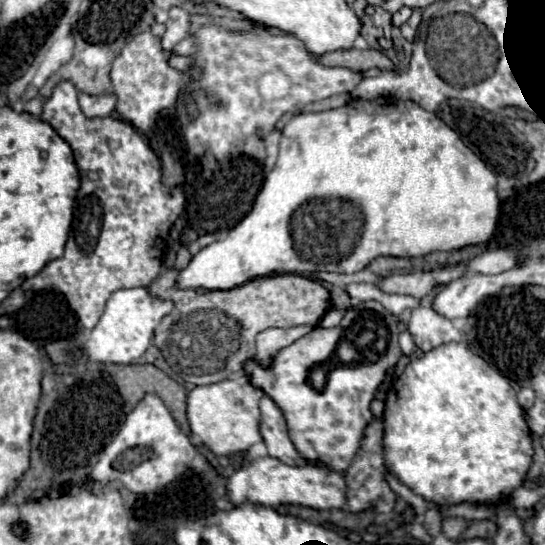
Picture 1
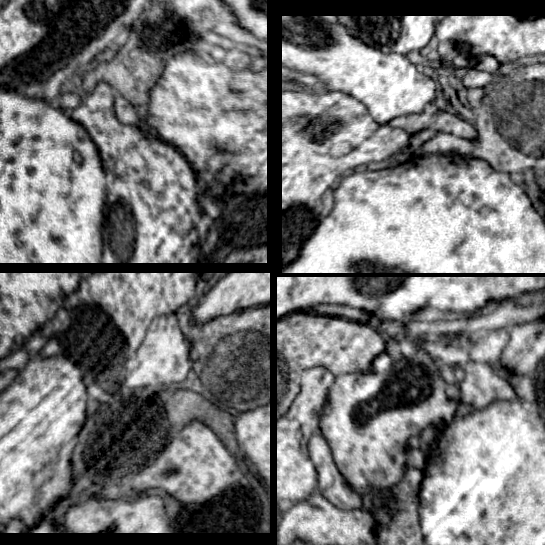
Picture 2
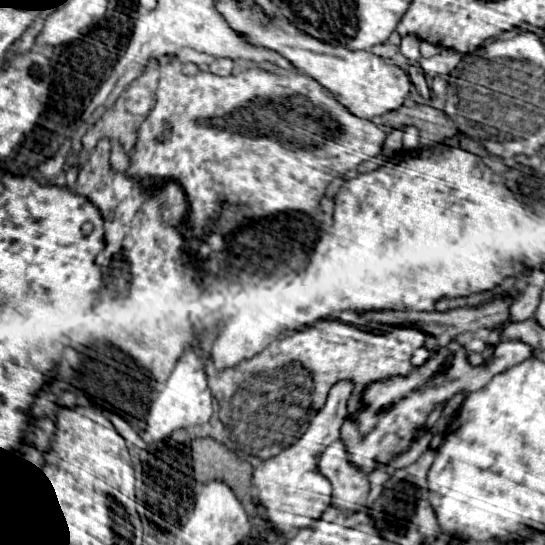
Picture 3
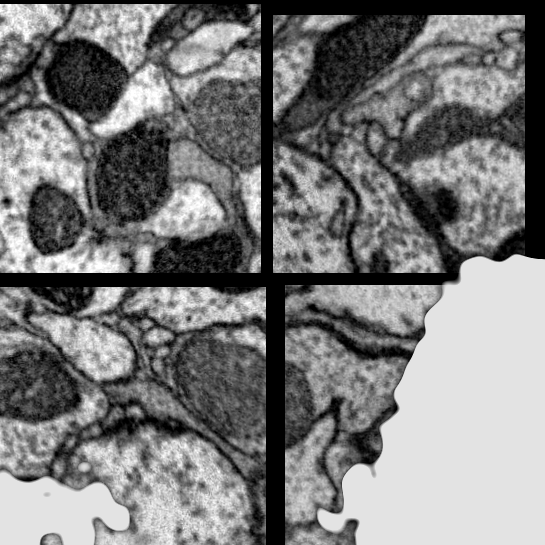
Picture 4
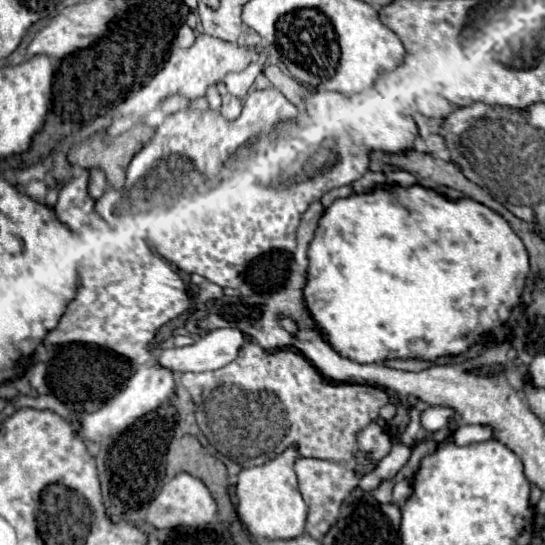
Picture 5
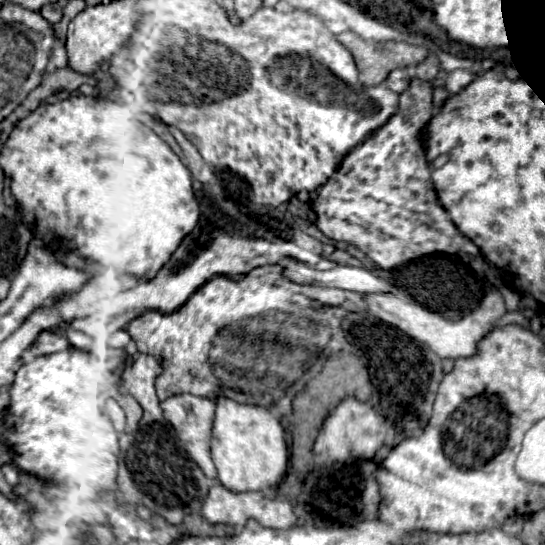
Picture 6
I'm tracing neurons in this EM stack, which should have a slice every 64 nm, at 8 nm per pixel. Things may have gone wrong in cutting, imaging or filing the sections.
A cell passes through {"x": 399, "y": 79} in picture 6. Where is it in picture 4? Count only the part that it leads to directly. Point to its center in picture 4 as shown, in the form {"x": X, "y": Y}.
{"x": 376, "y": 141}

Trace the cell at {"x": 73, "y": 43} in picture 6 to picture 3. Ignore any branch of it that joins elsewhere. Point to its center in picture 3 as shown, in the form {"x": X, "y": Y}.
{"x": 367, "y": 86}

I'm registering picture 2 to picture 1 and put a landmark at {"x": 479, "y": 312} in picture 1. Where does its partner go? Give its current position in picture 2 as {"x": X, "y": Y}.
{"x": 538, "y": 370}

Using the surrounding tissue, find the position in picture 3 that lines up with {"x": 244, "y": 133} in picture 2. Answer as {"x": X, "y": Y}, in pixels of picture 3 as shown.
{"x": 233, "y": 146}

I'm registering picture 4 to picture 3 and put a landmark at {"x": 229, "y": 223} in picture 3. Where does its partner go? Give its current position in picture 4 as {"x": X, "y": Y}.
{"x": 494, "y": 237}

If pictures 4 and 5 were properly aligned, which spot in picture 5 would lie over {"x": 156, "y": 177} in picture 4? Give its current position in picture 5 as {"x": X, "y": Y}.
{"x": 154, "y": 470}

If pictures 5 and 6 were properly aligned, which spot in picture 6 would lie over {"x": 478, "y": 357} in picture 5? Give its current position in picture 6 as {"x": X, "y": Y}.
{"x": 61, "y": 267}

